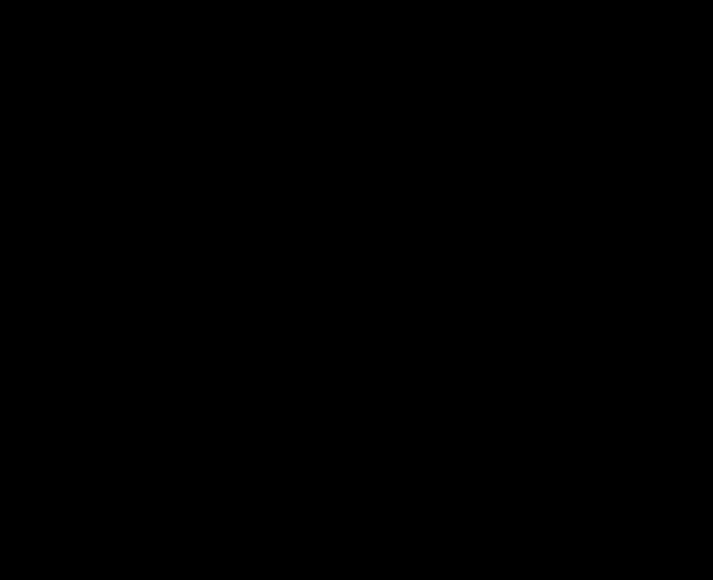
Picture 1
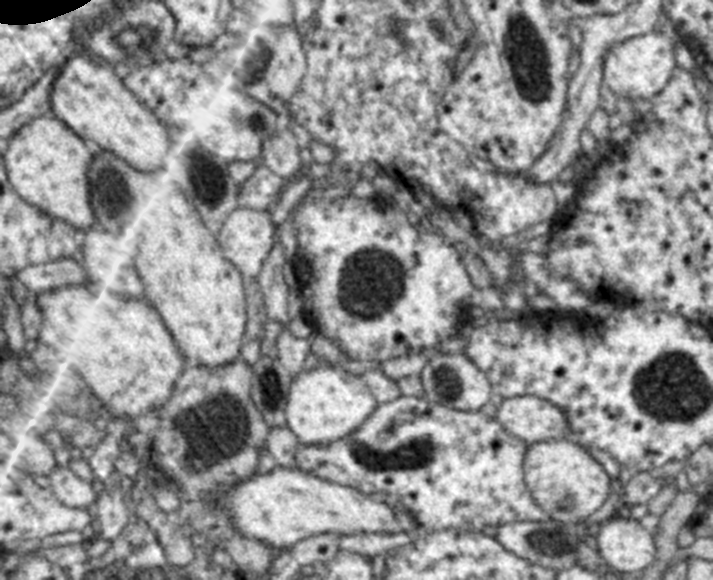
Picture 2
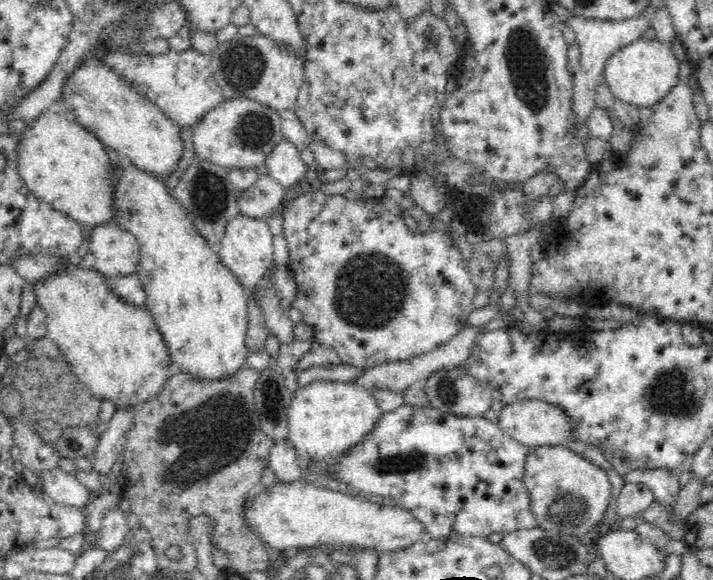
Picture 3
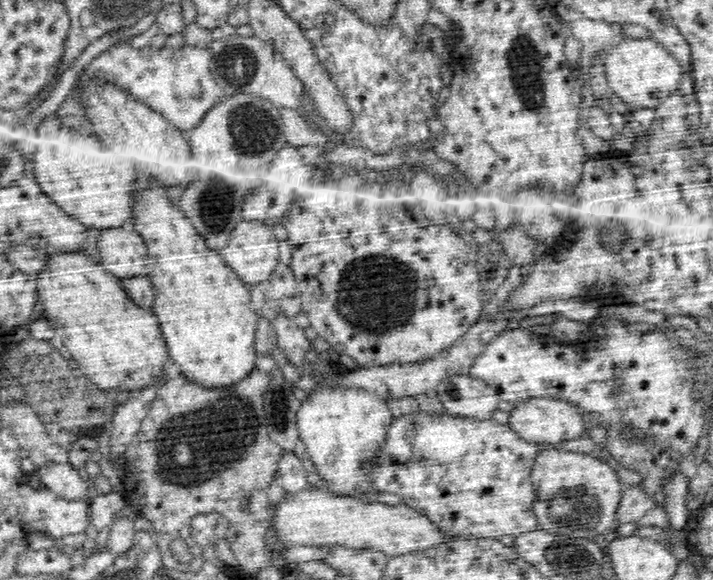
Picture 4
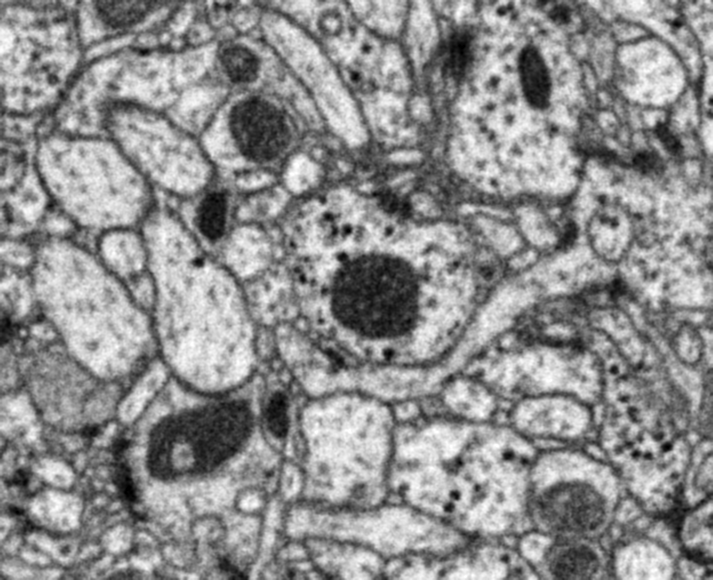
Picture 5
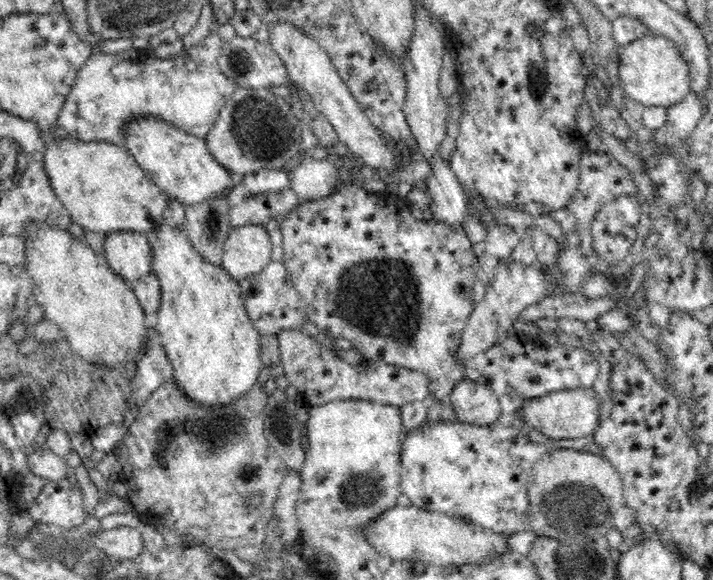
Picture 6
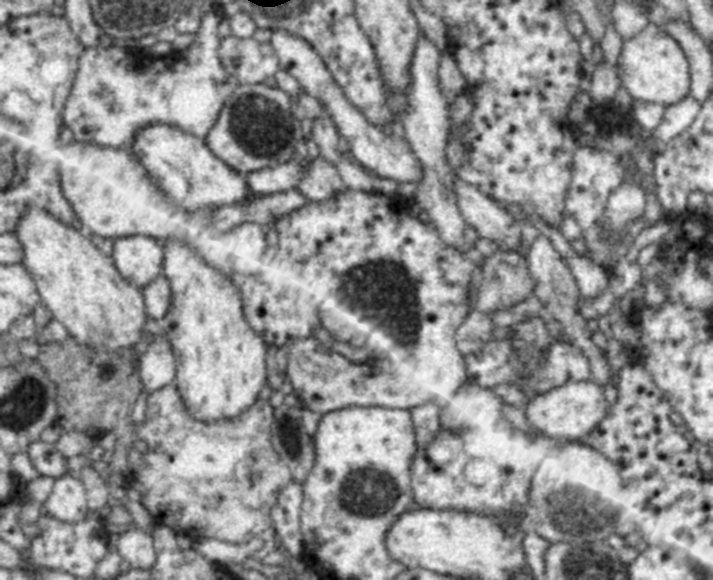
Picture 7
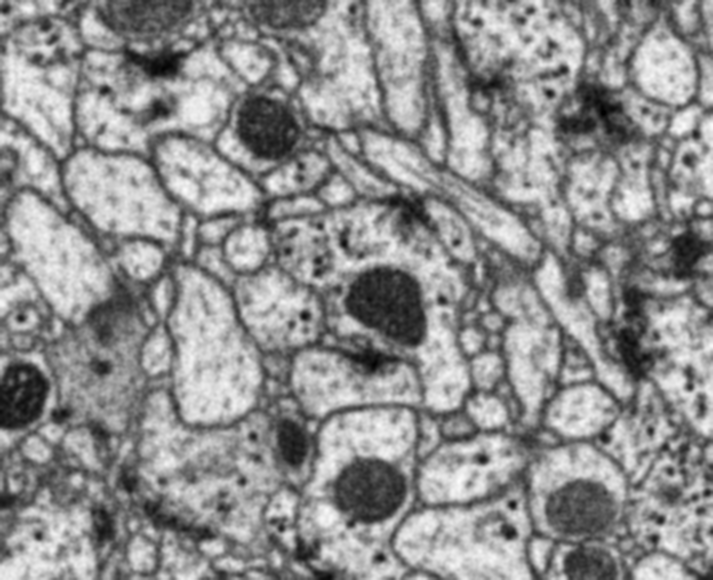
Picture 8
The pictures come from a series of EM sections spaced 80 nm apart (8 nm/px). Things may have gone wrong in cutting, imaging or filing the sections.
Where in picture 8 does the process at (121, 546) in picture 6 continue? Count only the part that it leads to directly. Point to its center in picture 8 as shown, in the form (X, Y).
(143, 556)

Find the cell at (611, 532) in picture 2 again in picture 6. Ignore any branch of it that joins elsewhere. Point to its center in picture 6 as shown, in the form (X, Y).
(652, 573)

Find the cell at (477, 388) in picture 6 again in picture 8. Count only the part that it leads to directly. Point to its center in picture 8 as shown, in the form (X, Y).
(488, 412)

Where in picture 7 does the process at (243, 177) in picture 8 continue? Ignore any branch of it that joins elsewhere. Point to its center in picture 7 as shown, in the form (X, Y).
(183, 165)

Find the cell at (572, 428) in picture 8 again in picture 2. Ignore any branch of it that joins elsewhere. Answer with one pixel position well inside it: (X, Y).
(528, 418)

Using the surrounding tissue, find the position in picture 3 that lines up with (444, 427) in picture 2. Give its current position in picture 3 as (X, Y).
(441, 433)

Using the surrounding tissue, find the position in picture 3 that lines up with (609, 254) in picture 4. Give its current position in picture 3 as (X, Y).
(605, 253)

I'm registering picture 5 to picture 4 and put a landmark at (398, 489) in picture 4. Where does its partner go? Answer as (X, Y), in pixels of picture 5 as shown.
(394, 488)

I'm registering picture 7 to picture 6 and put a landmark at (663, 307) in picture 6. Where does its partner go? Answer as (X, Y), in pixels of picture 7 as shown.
(659, 305)

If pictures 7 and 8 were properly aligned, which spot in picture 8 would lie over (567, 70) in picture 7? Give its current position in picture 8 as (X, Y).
(571, 72)

